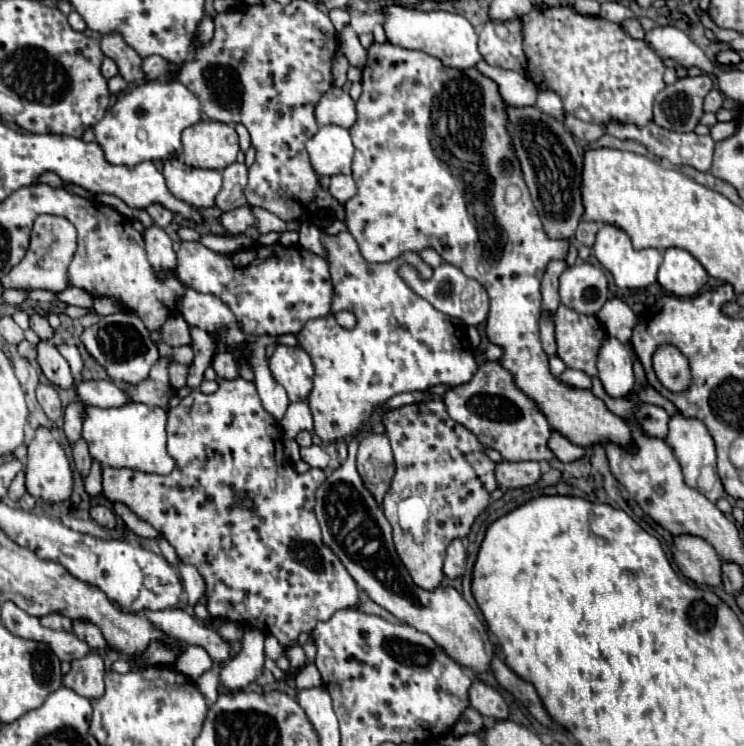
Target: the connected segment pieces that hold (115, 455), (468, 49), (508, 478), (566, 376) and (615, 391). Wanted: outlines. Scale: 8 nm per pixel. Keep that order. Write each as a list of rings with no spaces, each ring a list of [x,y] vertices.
[[[128,403],[120,409],[88,407],[82,437],[90,447],[90,455],[100,461],[102,467],[126,467],[142,473],[168,475],[176,461],[166,453],[166,417],[166,409],[148,407],[144,403]]]
[[[384,5],[380,9],[384,15],[384,31],[392,45],[400,45],[404,49],[418,49],[432,57],[438,57],[444,61],[444,65],[454,69],[468,69],[474,67],[482,55],[478,51],[478,35],[474,33],[474,27],[470,21],[458,13],[448,11],[418,11],[404,5]]]
[[[522,461],[522,463],[498,463],[496,465],[496,479],[504,489],[522,489],[538,483],[542,479],[540,463],[536,461]]]
[[[566,369],[562,375],[560,375],[560,381],[564,381],[564,385],[572,385],[574,389],[590,389],[592,387],[592,381],[586,373],[580,373],[576,369]]]
[[[604,335],[598,353],[598,377],[610,397],[626,397],[634,389],[628,349],[612,335]]]

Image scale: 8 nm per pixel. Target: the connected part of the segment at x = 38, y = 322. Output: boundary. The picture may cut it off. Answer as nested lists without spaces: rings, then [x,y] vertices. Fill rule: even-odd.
[[[32,313],[32,315],[30,315],[30,329],[36,331],[36,333],[40,335],[40,339],[44,339],[44,341],[50,339],[52,333],[54,333],[54,329],[48,325],[46,317],[42,317],[42,315],[38,315],[38,313]]]

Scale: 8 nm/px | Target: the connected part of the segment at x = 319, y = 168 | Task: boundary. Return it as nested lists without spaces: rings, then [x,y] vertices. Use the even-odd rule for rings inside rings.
[[[324,125],[306,143],[312,167],[322,177],[350,173],[354,145],[348,129],[338,125]]]

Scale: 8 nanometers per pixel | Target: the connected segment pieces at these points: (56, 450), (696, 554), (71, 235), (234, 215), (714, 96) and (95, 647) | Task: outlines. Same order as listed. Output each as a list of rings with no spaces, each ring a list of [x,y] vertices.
[[[44,427],[36,429],[34,441],[28,445],[28,467],[26,467],[28,493],[32,497],[44,499],[48,503],[60,503],[72,495],[72,485],[74,485],[72,467],[70,467],[70,459],[66,457],[62,445],[56,441],[56,437],[52,435],[50,429],[44,429]]]
[[[680,535],[674,537],[674,563],[684,577],[698,585],[716,587],[722,583],[720,577],[720,555],[702,537]]]
[[[38,215],[32,227],[32,239],[26,257],[2,277],[4,289],[48,289],[52,293],[60,293],[68,287],[66,271],[76,251],[76,229],[74,225],[56,215]]]
[[[248,205],[224,213],[220,217],[220,221],[228,229],[228,233],[234,233],[234,235],[236,233],[246,233],[248,231],[248,225],[256,225],[256,217],[254,217],[254,213],[250,211]]]
[[[712,89],[704,99],[704,111],[716,113],[722,107],[722,93],[718,89]]]
[[[76,621],[74,623],[74,633],[84,643],[92,645],[92,651],[104,651],[106,649],[106,639],[102,637],[102,633],[100,633],[100,629],[96,625],[84,623],[84,621]]]

